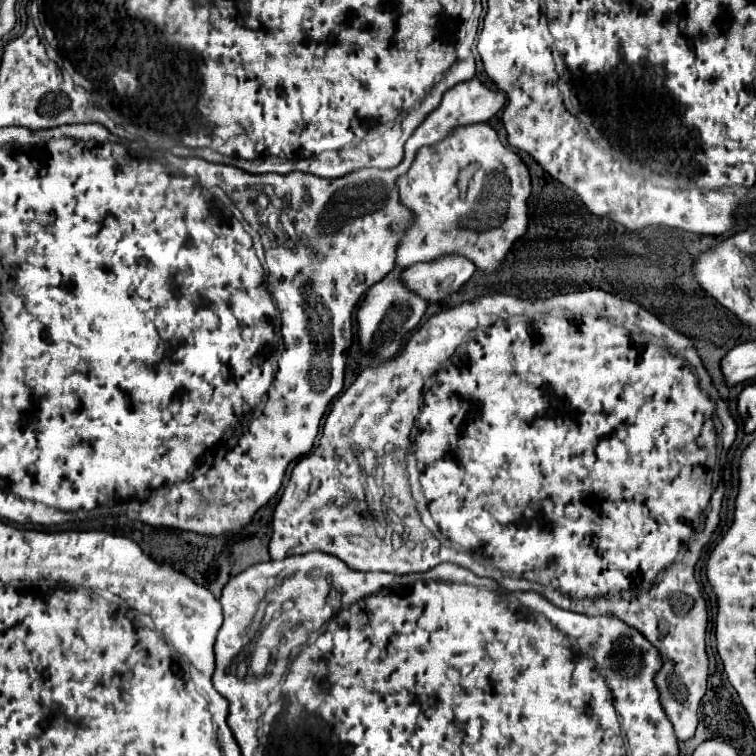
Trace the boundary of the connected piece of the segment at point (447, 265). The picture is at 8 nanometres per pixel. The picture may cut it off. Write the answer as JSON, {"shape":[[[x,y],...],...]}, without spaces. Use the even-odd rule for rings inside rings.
{"shape":[[[444,256],[444,260],[412,264],[402,272],[402,282],[422,298],[440,302],[456,292],[474,272],[476,268],[466,256]]]}

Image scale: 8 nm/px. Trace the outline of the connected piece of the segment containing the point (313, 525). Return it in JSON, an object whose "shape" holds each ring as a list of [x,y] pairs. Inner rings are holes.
{"shape":[[[600,288],[582,290],[582,292],[572,292],[572,294],[556,294],[556,296],[552,296],[550,300],[536,300],[536,302],[520,300],[520,298],[512,296],[512,294],[494,294],[494,296],[492,296],[492,294],[486,294],[486,296],[474,298],[472,302],[462,302],[462,304],[444,308],[444,310],[436,312],[434,316],[430,316],[424,326],[420,326],[416,332],[412,332],[412,334],[410,334],[410,340],[402,346],[402,350],[400,350],[396,356],[392,356],[392,358],[386,360],[386,362],[378,362],[378,364],[366,366],[366,368],[356,376],[356,380],[352,382],[352,386],[350,386],[344,394],[340,394],[338,400],[334,400],[334,404],[332,404],[332,408],[330,408],[330,414],[328,414],[328,418],[326,418],[326,422],[324,422],[324,432],[322,432],[322,438],[320,438],[318,446],[316,446],[308,456],[304,456],[304,460],[302,460],[300,464],[296,464],[296,468],[292,470],[290,482],[288,482],[286,488],[284,488],[282,500],[278,502],[278,506],[276,506],[276,510],[274,510],[272,538],[270,538],[270,556],[272,556],[272,560],[282,560],[282,558],[292,556],[292,554],[306,554],[306,552],[310,552],[310,550],[320,550],[320,552],[328,552],[328,554],[338,556],[338,558],[344,560],[348,566],[352,566],[352,568],[356,566],[358,570],[382,570],[382,572],[392,572],[392,574],[426,572],[426,570],[430,570],[430,568],[434,568],[434,566],[438,566],[438,564],[442,564],[442,562],[452,562],[452,564],[458,564],[458,566],[462,566],[462,568],[472,570],[476,576],[486,576],[486,578],[496,580],[504,590],[510,590],[510,592],[514,592],[514,590],[520,590],[520,592],[538,592],[538,594],[542,594],[546,600],[550,600],[552,604],[556,604],[558,608],[564,608],[564,610],[574,610],[574,612],[578,612],[578,614],[588,614],[588,616],[598,616],[598,614],[600,614],[600,616],[604,616],[604,614],[606,614],[606,616],[616,616],[618,620],[622,620],[622,622],[626,622],[628,626],[632,626],[632,628],[636,628],[638,632],[642,632],[642,636],[648,638],[650,642],[654,642],[654,646],[658,646],[658,652],[660,652],[662,662],[664,662],[662,668],[660,668],[660,672],[656,672],[656,676],[654,676],[656,688],[658,688],[658,692],[660,692],[660,702],[662,702],[662,708],[664,708],[668,720],[670,720],[672,726],[674,726],[674,732],[676,732],[678,740],[688,740],[688,738],[694,736],[694,730],[696,730],[696,724],[698,724],[698,704],[700,704],[702,696],[706,694],[706,680],[708,680],[708,656],[706,656],[706,644],[704,644],[704,634],[706,634],[706,624],[708,624],[708,610],[706,610],[706,600],[702,598],[702,592],[700,592],[700,588],[698,588],[698,584],[696,584],[696,580],[694,580],[694,566],[696,566],[696,562],[698,562],[698,558],[700,558],[702,548],[710,542],[712,534],[720,523],[724,485],[722,485],[722,496],[718,496],[718,485],[713,484],[712,479],[712,468],[714,468],[714,464],[716,464],[716,448],[719,449],[721,461],[726,462],[727,454],[730,448],[732,448],[732,444],[734,444],[734,440],[736,440],[736,432],[738,432],[738,420],[730,414],[728,404],[719,397],[718,391],[713,386],[712,380],[708,372],[706,372],[702,360],[700,360],[700,356],[696,356],[696,354],[698,354],[696,348],[692,346],[692,342],[690,342],[684,334],[674,332],[672,328],[668,328],[666,324],[662,324],[654,314],[650,314],[650,312],[644,310],[642,306],[634,308],[634,302],[622,300],[622,298],[618,298],[618,296],[614,296],[614,294],[608,294],[608,292],[600,290]],[[714,402],[718,404],[718,421],[720,421],[718,423],[719,427],[721,427],[718,430],[716,430],[716,424],[714,424]],[[388,442],[394,444],[394,446],[400,444],[402,450],[407,450],[407,452],[411,452],[412,446],[412,452],[414,452],[414,456],[416,456],[416,460],[418,460],[420,486],[422,486],[422,492],[424,492],[426,500],[430,500],[430,502],[428,502],[428,510],[430,510],[434,522],[438,524],[438,528],[442,530],[444,538],[448,540],[448,544],[440,544],[440,542],[438,542],[438,546],[432,544],[432,552],[428,550],[430,546],[418,544],[418,540],[422,540],[424,534],[432,533],[425,527],[422,521],[411,521],[411,518],[408,518],[414,511],[412,496],[411,500],[405,501],[403,504],[394,500],[394,505],[390,505],[390,511],[387,511],[386,507],[384,507],[385,505],[382,505],[382,501],[378,504],[371,504],[370,506],[366,501],[365,493],[362,492],[360,472],[358,472],[358,464],[356,464],[356,454],[362,454],[363,450],[369,448],[372,448],[374,452],[380,454]],[[300,478],[340,478],[340,494],[338,494],[338,498],[332,498],[328,504],[324,504],[324,506],[320,506],[320,508],[314,508],[314,504],[304,504],[304,502],[300,502]],[[376,524],[378,524],[378,534],[384,534],[384,526],[390,526],[392,532],[388,530],[386,536],[380,538],[380,536],[376,534]],[[408,538],[410,538],[414,544],[418,544],[418,546],[416,546],[416,548],[406,548],[406,546],[402,546],[404,540],[408,540]]]}

